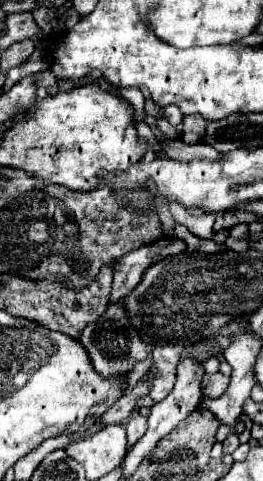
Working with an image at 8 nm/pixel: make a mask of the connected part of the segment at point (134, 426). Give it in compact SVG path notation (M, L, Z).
M134 416L132 420L126 422L126 432L128 432L128 446L134 446L144 434L146 434L146 426L148 426L148 420L144 416Z

